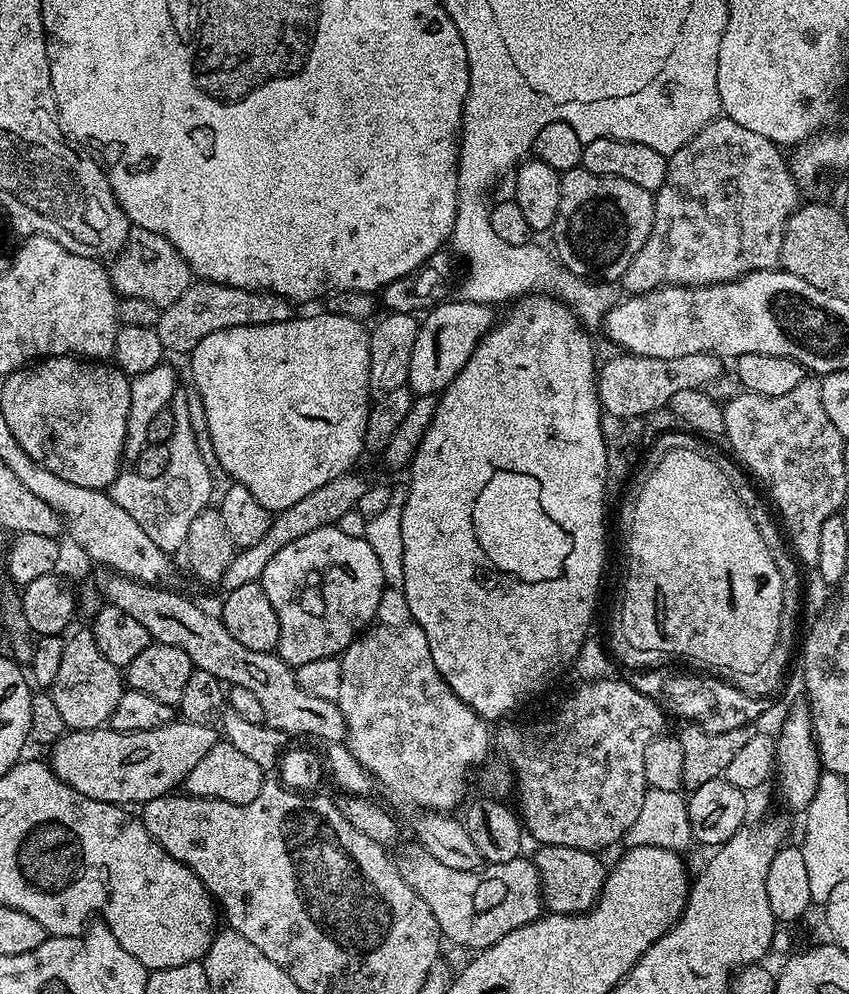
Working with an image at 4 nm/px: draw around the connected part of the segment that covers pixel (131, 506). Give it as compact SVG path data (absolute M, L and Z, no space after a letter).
M176 402L171 405L174 414L174 434L167 443L170 450L170 466L166 466L166 474L161 474L158 478L142 478L135 470L124 470L117 476L115 484L111 485L110 488L110 495L112 499L118 502L118 506L122 506L122 510L126 510L126 514L130 514L130 518L134 518L134 522L138 522L139 526L146 530L147 537L155 545L169 554L175 554L179 548L181 551L185 547L190 522L194 520L200 511L213 503L212 472L208 469L209 457L206 452L206 457L204 457L204 452L200 449L200 440L196 437L195 426L192 425L191 406L180 403Z

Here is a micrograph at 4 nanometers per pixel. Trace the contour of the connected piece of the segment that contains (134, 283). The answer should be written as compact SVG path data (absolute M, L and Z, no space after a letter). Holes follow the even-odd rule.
M133 227L118 255L111 261L112 285L121 297L146 298L146 302L163 309L181 297L194 283L194 273L179 250L162 234ZM116 260L116 261L115 261Z

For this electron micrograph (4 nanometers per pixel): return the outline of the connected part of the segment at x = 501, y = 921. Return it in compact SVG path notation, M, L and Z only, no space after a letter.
M402 844L394 852L398 874L402 874L406 886L430 906L430 914L434 914L434 922L438 922L445 941L453 940L471 950L489 948L498 938L510 934L510 930L526 926L542 915L540 875L531 859L485 863L475 870L450 870L450 866L442 866L438 858L430 858L422 845Z

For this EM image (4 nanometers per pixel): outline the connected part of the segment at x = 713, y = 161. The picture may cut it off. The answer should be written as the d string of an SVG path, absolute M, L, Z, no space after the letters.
M727 118L711 120L702 131L682 150L668 157L668 169L662 186L654 194L654 226L650 230L650 236L646 238L646 246L638 250L638 254L630 262L626 274L622 277L625 293L640 296L643 292L653 292L665 286L682 286L683 288L705 288L711 284L725 284L731 280L741 280L751 272L766 272L775 269L780 263L780 250L782 248L782 234L788 221L788 217L796 211L798 199L796 191L798 185L796 177L792 174L789 161L783 156L781 145L775 144L770 138L762 138L762 134L754 134L754 130L746 130L746 126L738 126L738 122Z

